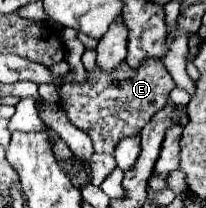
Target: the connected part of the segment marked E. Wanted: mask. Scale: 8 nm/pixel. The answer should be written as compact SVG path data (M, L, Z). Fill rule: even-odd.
M146 58L138 68L122 62L110 74L94 66L94 70L88 72L86 82L66 82L60 86L60 108L66 112L72 124L76 120L76 126L92 138L96 152L112 154L118 138L124 138L124 134L140 134L144 124L168 104L168 94L174 90L174 86L176 84L160 58ZM74 96L80 96L76 116Z

